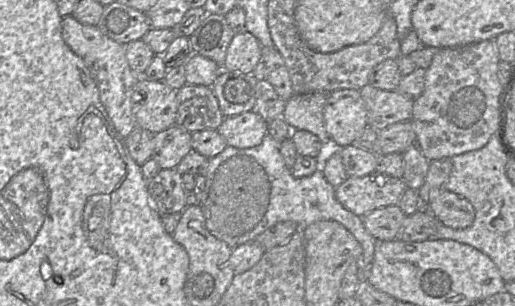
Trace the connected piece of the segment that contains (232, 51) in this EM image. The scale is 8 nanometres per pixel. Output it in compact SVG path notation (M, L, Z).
M248 31L235 34L227 49L223 70L251 74L262 61L262 47L259 40Z

